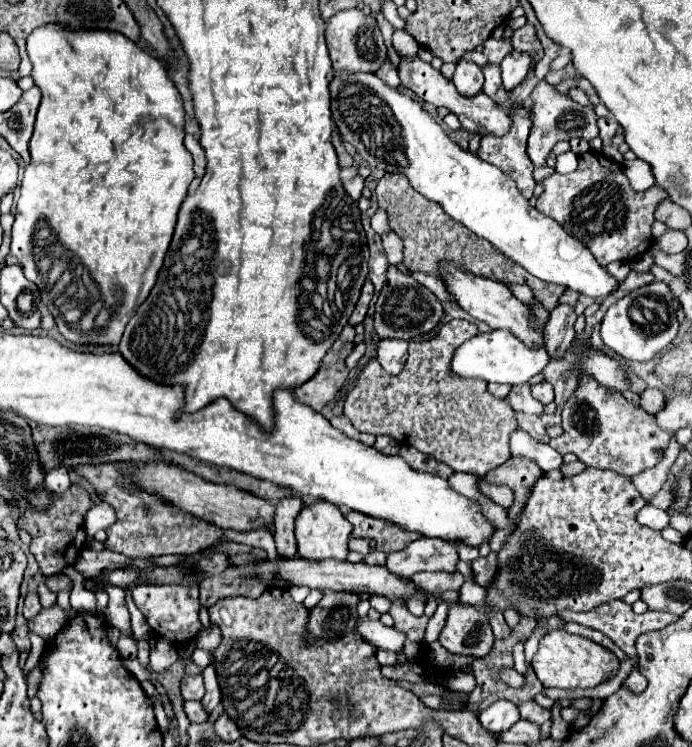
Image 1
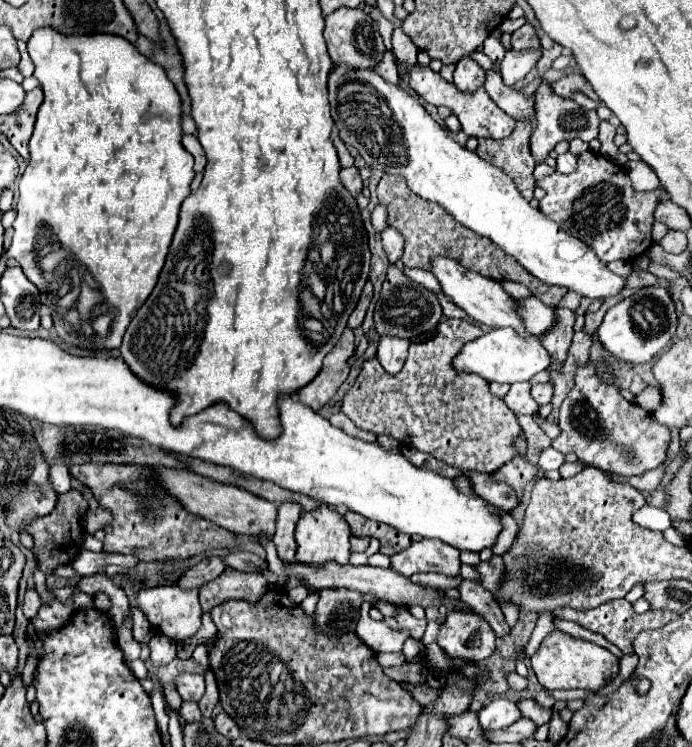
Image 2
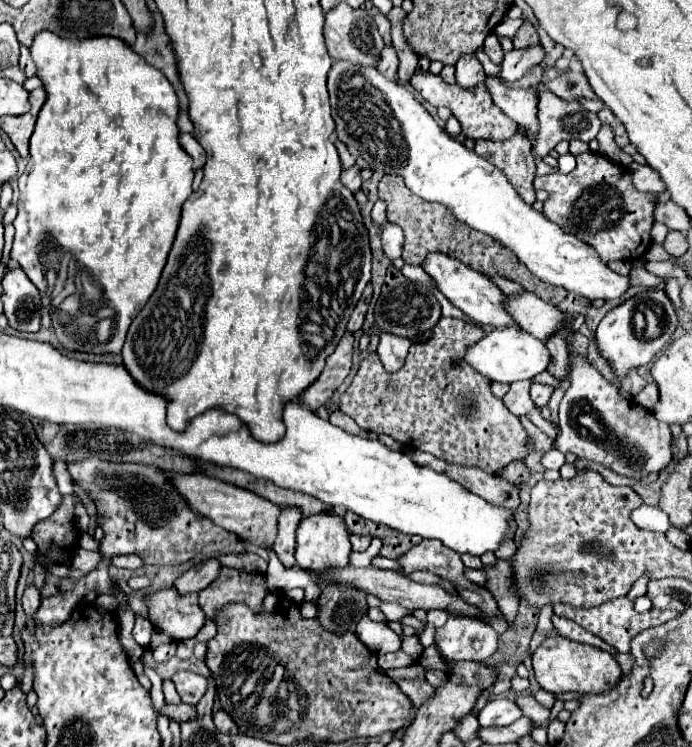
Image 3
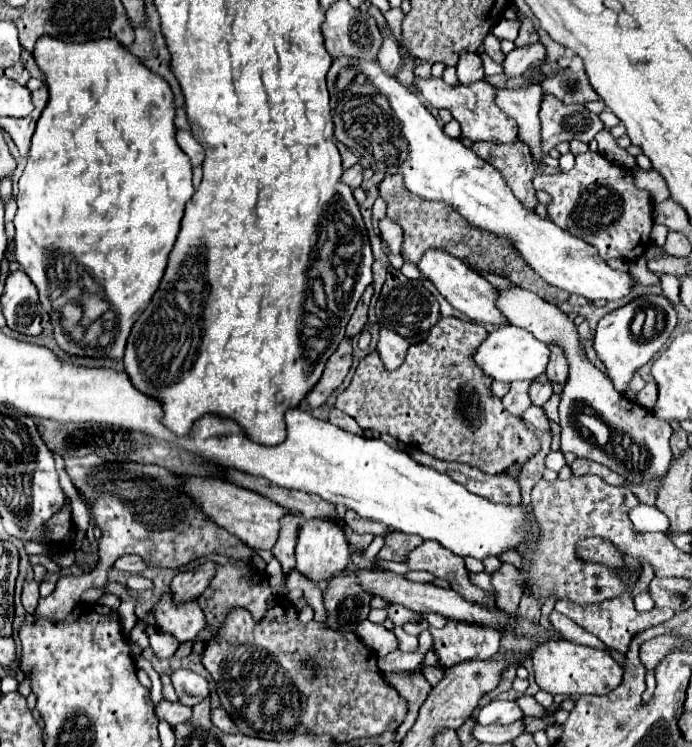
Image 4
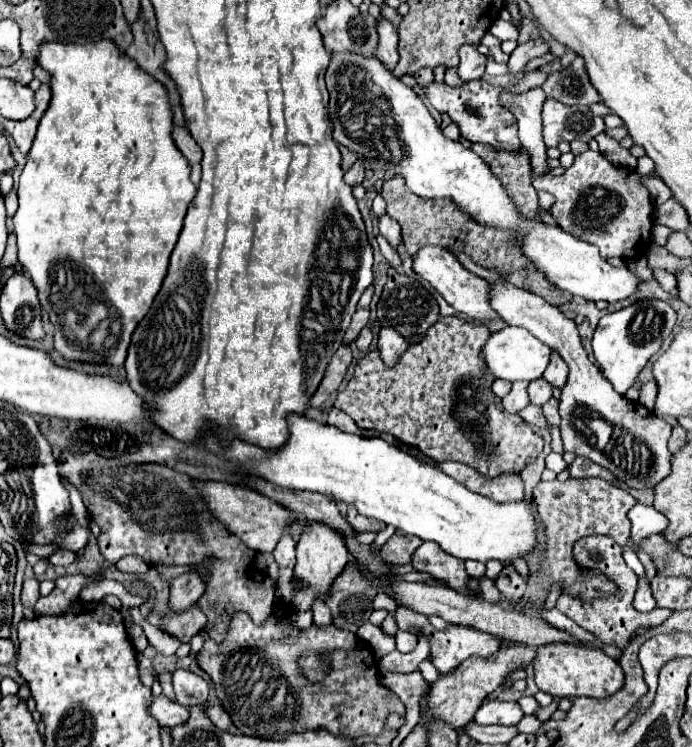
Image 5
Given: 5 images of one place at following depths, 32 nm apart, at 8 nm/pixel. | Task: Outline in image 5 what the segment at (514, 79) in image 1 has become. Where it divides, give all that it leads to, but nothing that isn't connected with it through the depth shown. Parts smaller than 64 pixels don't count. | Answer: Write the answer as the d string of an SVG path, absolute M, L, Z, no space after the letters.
M536 38L536 40L530 40L530 42L526 42L526 44L520 44L520 46L512 52L512 56L510 56L510 62L508 62L510 74L520 74L528 60L532 60L532 58L536 58L536 56L542 56L542 54L546 54L548 50L550 50L550 46L548 46L542 38Z

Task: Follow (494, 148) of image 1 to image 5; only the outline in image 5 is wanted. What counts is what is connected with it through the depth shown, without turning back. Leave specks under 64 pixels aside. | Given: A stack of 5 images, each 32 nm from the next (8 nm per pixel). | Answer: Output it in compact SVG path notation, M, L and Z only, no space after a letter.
M484 144L470 146L490 168L500 176L504 188L512 200L516 200L516 208L528 216L528 220L542 220L538 212L538 194L532 186L532 166L528 162L528 154L522 150L518 154L494 150Z

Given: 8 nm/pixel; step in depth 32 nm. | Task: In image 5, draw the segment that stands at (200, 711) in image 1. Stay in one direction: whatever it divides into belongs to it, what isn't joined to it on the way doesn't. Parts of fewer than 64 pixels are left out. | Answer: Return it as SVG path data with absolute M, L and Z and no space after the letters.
M164 694L152 698L148 710L150 710L150 716L156 718L158 724L164 728L174 728L188 720L188 708L180 706L178 702L168 700Z

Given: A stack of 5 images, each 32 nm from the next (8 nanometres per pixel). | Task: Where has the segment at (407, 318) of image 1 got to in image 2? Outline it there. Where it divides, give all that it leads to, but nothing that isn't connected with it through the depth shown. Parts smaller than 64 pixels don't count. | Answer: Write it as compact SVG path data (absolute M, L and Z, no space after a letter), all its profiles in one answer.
M390 264L380 298L376 302L376 310L374 310L374 322L376 322L378 334L414 340L416 336L434 330L436 324L440 322L440 318L442 318L442 308L440 308L436 294L426 290L422 284L412 282L408 276L402 274L402 270L398 270L394 264Z

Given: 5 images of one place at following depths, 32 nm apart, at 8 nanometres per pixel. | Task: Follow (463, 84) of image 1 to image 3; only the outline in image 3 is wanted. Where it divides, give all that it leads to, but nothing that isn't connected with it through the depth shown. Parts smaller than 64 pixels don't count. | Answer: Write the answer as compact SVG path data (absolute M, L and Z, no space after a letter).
M464 54L460 56L458 64L456 64L456 82L462 88L472 88L478 82L484 82L486 74L482 70L482 64L478 62L478 58L474 54Z

